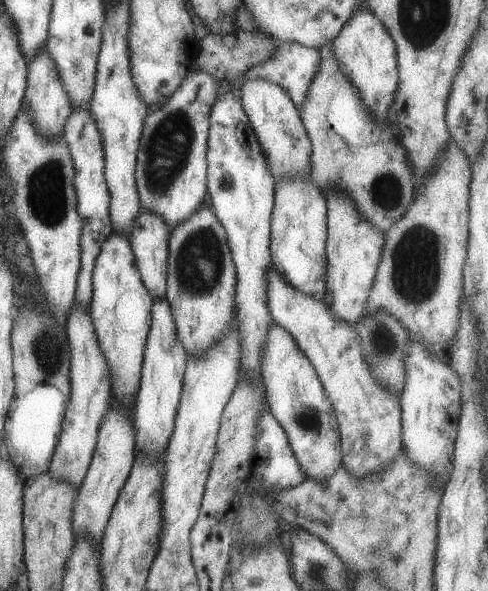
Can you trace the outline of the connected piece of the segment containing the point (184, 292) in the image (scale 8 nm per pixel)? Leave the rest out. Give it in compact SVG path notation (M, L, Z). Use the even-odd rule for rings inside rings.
M205 204L169 233L164 298L176 325L176 337L188 353L198 353L216 343L230 331L230 319L235 307L236 272L228 247L226 230L215 213Z

